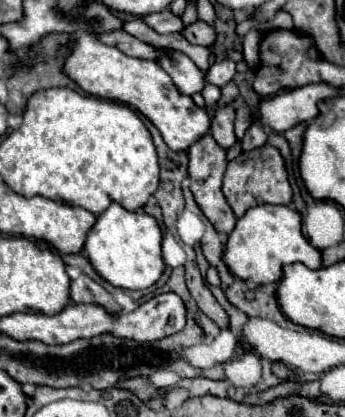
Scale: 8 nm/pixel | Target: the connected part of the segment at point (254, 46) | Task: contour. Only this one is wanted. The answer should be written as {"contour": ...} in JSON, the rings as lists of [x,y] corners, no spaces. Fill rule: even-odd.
{"contour":[[[250,29],[248,33],[246,33],[246,37],[244,37],[244,59],[246,59],[246,63],[252,67],[252,69],[256,69],[256,65],[258,65],[258,31],[256,29]]]}

